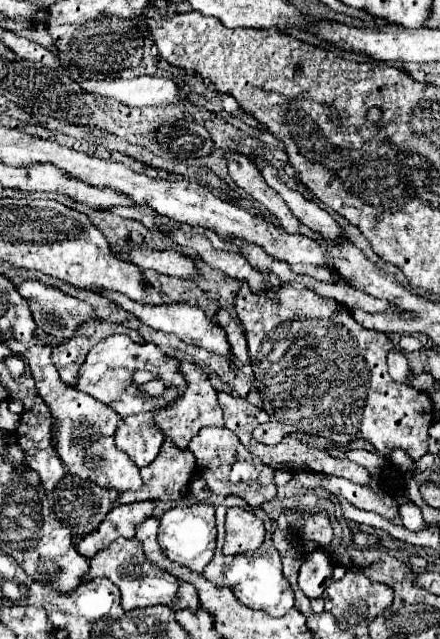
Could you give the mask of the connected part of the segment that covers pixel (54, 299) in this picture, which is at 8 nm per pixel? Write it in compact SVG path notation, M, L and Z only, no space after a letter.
M24 280L16 284L16 288L20 296L28 300L36 326L60 340L70 338L80 322L96 318L94 310L86 302L40 280Z

